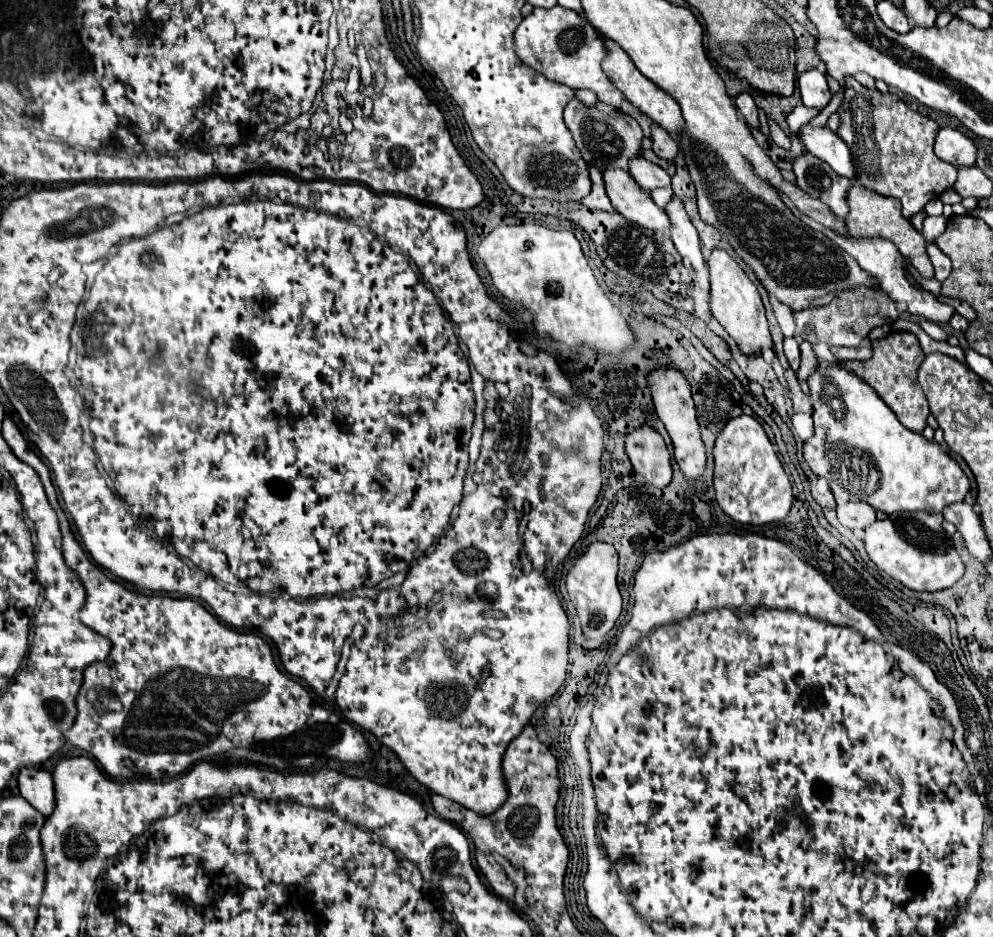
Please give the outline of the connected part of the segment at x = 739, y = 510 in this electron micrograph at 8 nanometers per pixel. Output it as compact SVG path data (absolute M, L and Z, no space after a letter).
M749 415L731 419L719 433L713 455L717 503L733 521L741 525L767 525L787 517L793 503L791 483L757 419Z

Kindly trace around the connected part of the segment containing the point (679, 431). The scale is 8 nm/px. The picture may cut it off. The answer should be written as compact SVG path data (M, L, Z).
M665 367L665 369L653 371L649 375L649 383L651 383L653 403L655 403L657 415L663 421L665 429L669 431L669 437L671 437L673 447L675 447L675 461L677 461L683 477L689 479L689 481L701 479L703 473L705 473L705 465L707 465L707 453L705 453L705 445L701 441L701 431L699 431L695 405L693 405L693 399L691 399L687 379L679 371L673 371L671 367Z

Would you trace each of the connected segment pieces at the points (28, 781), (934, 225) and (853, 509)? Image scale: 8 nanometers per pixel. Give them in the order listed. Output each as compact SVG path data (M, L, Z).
M21 769L19 773L21 797L35 807L43 817L49 817L55 809L55 791L49 771L43 769Z
M943 215L927 217L925 223L923 223L923 237L927 241L935 241L945 231L945 225L947 225L947 219Z
M849 501L843 505L837 505L837 517L843 527L863 529L875 521L875 509L863 501Z

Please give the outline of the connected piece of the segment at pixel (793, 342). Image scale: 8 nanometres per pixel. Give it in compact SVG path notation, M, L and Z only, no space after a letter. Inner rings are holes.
M783 339L783 347L785 347L785 357L791 365L793 371L799 369L799 343L797 339Z

